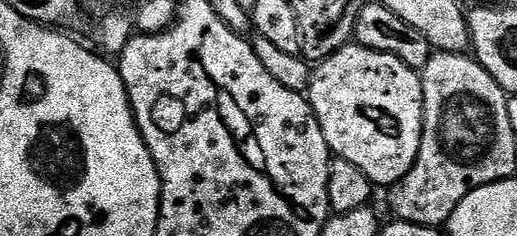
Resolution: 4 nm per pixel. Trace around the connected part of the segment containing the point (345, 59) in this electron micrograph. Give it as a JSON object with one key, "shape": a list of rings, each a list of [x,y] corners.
{"shape":[[[351,43],[317,62],[308,90],[331,154],[360,167],[378,187],[395,185],[414,168],[422,142],[422,79],[400,59]]]}

